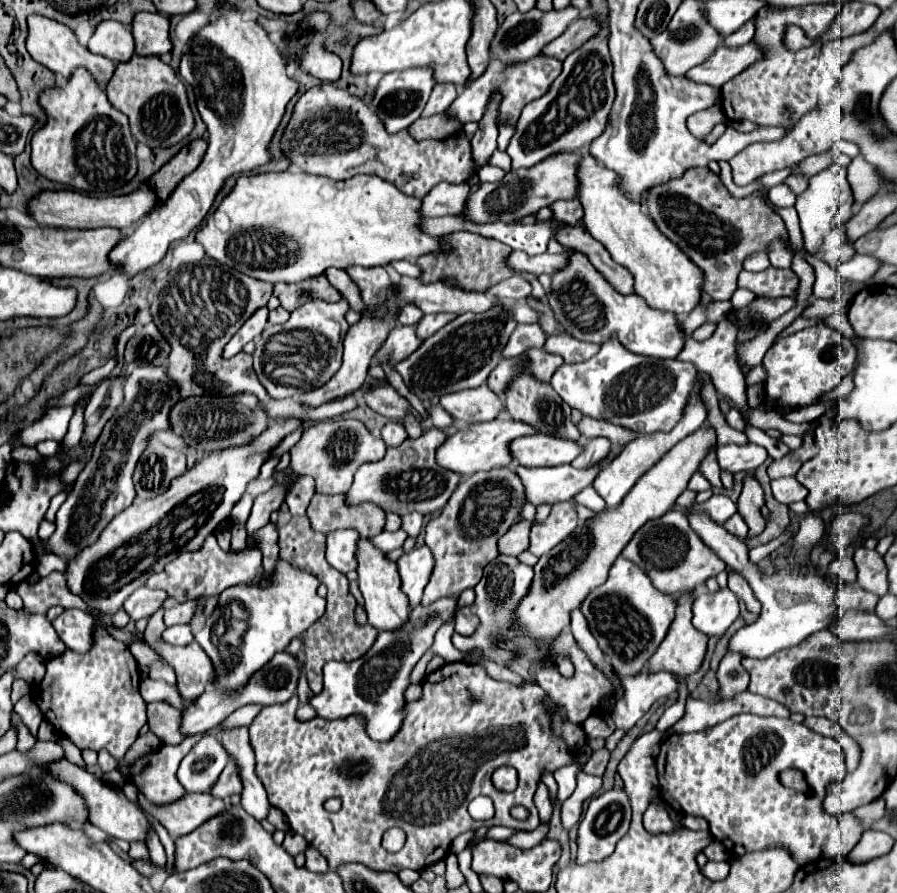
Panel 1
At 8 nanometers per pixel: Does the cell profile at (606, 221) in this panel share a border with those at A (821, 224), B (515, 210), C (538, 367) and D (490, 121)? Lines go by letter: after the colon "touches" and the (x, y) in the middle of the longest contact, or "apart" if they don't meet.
A: apart
B: touches (577, 174)
C: apart
D: apart

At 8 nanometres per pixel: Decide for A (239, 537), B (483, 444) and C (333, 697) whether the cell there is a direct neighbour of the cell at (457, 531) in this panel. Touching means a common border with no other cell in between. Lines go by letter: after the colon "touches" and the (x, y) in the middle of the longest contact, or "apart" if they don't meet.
A: apart
B: touches (485, 470)
C: touches (437, 599)

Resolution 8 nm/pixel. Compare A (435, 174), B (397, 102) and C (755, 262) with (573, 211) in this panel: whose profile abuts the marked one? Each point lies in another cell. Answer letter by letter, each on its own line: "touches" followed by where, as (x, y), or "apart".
A: apart
B: apart
C: apart

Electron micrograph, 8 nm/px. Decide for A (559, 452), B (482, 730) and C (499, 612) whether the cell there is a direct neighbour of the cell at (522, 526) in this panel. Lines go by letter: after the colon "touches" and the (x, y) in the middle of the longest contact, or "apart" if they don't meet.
A: apart
B: apart
C: touches (508, 554)

